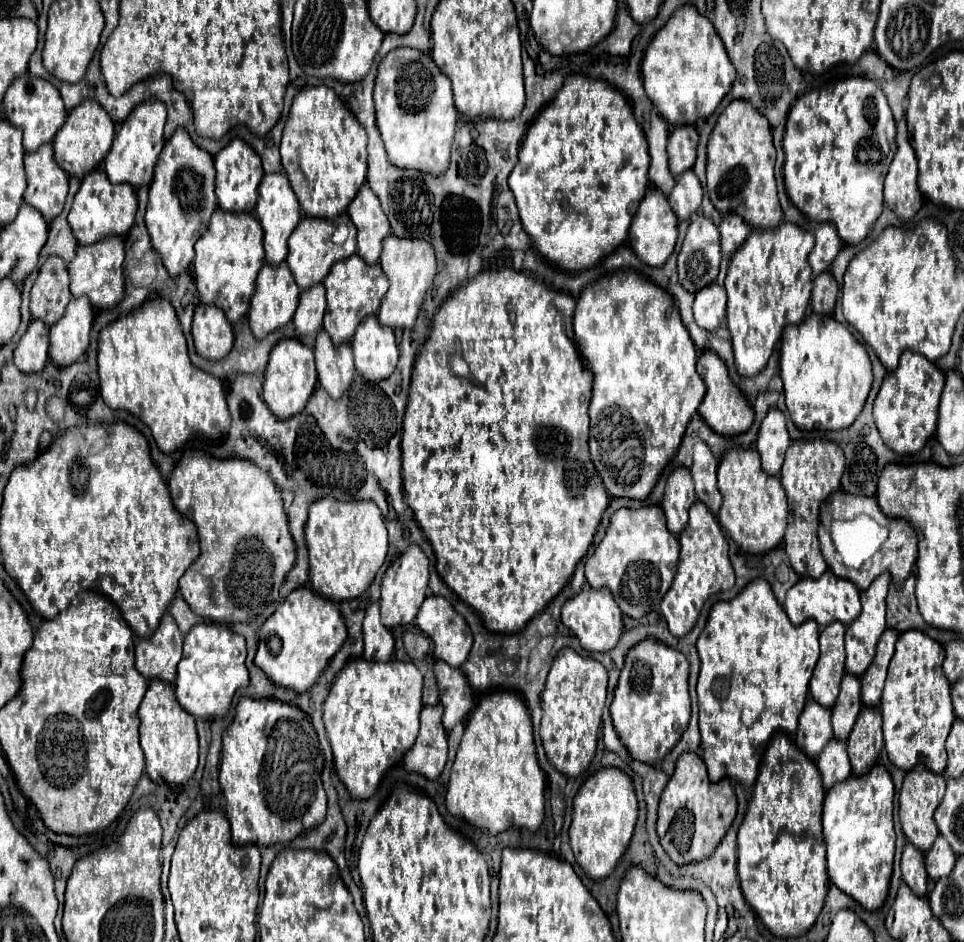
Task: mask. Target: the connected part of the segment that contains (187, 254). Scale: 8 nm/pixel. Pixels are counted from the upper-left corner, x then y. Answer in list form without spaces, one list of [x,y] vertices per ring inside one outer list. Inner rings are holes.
[[[179,127],[175,135],[165,143],[159,165],[155,167],[155,177],[149,189],[149,203],[145,213],[145,225],[151,237],[153,249],[161,255],[161,261],[169,275],[179,275],[187,271],[193,263],[193,245],[207,229],[209,217],[217,207],[215,197],[215,167],[213,157],[199,149],[187,131]]]

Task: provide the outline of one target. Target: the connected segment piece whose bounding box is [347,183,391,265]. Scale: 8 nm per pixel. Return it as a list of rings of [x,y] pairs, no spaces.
[[[367,183],[349,203],[347,215],[357,227],[357,255],[363,257],[369,265],[377,263],[381,255],[381,241],[391,233],[391,227],[379,199],[373,195]]]

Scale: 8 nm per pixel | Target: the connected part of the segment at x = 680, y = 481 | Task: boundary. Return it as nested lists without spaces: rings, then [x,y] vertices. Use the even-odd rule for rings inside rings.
[[[677,467],[665,485],[665,495],[661,507],[667,517],[667,529],[673,535],[679,535],[689,521],[689,507],[695,503],[697,495],[693,489],[691,473],[687,467]]]

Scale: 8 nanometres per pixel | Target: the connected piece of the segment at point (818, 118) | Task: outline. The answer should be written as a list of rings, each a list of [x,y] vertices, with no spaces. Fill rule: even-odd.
[[[847,77],[829,89],[801,95],[789,111],[783,149],[785,187],[795,207],[813,221],[833,223],[847,245],[861,243],[881,215],[885,171],[895,155],[895,121],[881,87],[873,79]]]

